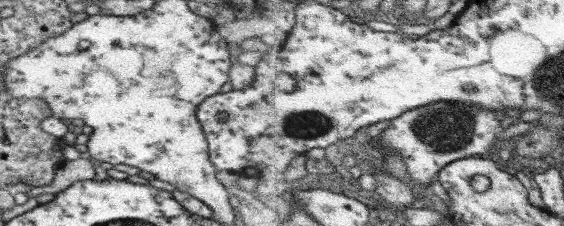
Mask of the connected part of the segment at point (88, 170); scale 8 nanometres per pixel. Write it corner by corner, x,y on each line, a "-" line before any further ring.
79,157
76,160
66,160
55,174
51,184
35,189
30,189
27,196
32,197
37,191
57,194
69,188
74,182
92,180
96,175
96,167
92,159

